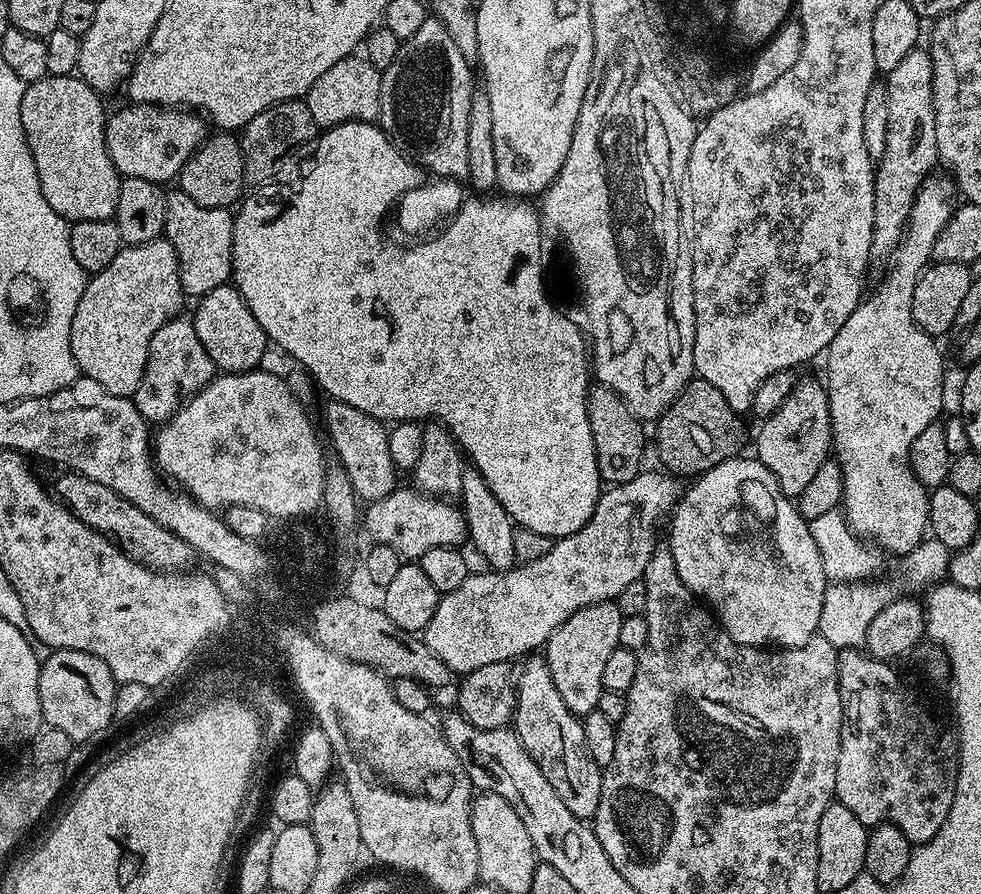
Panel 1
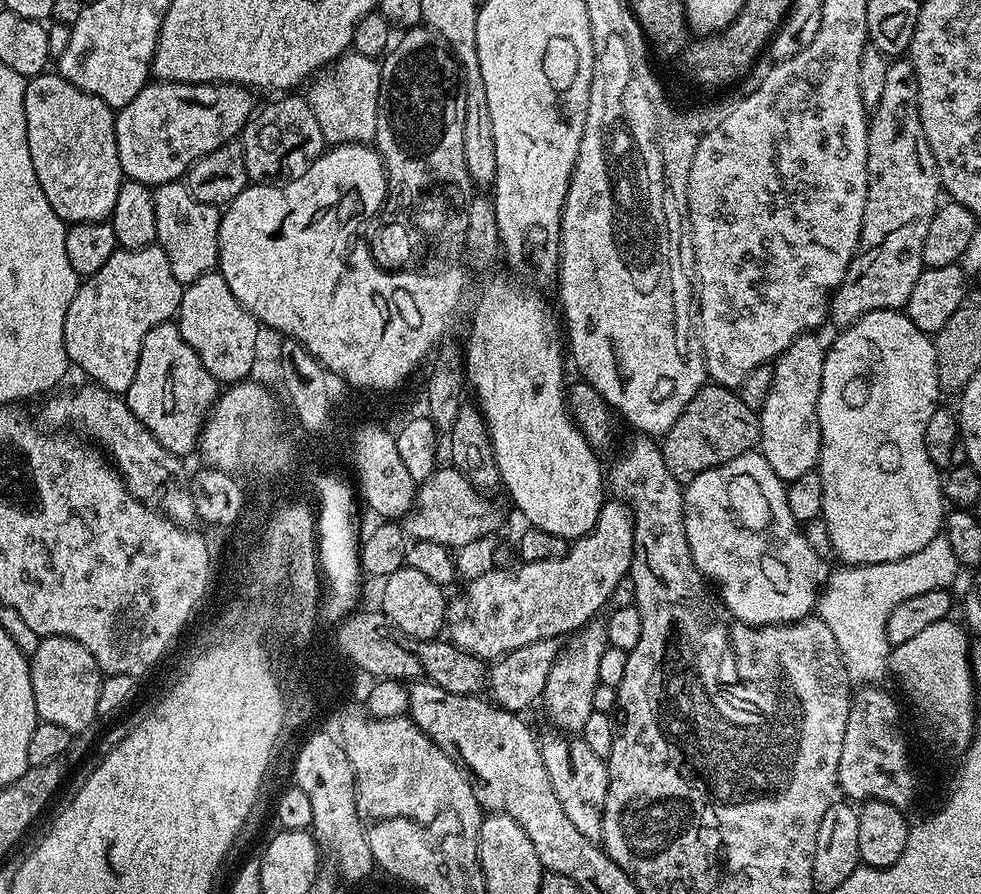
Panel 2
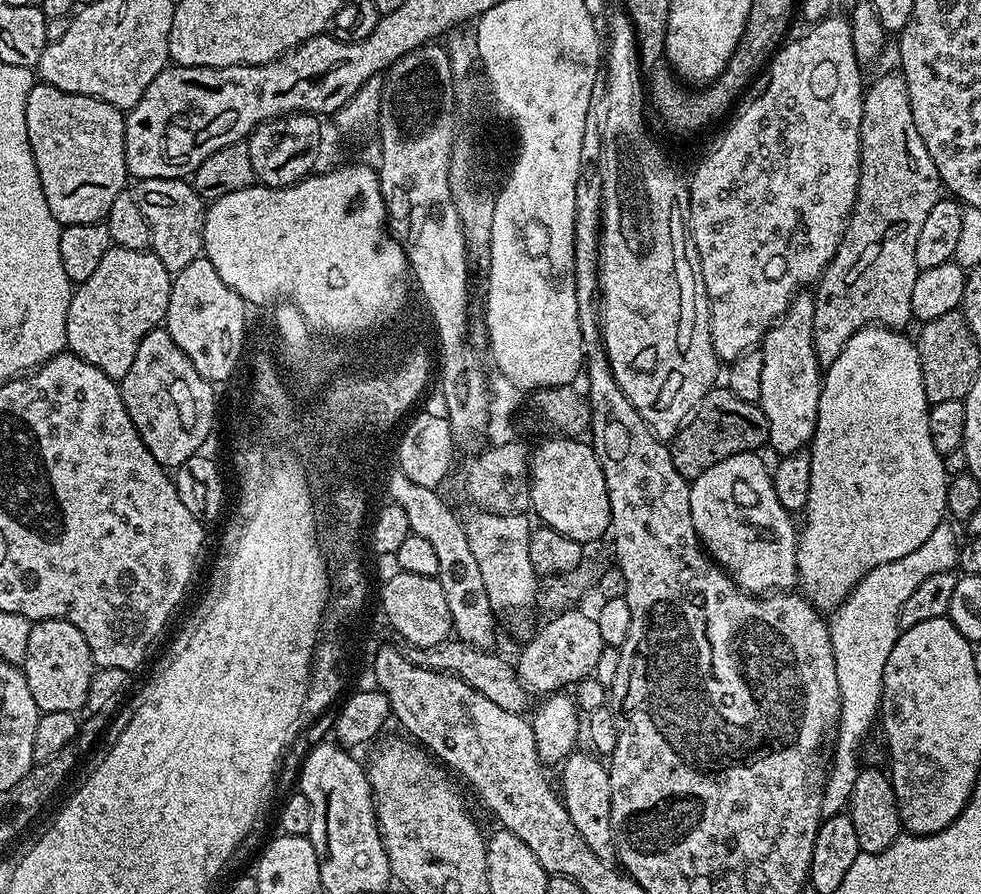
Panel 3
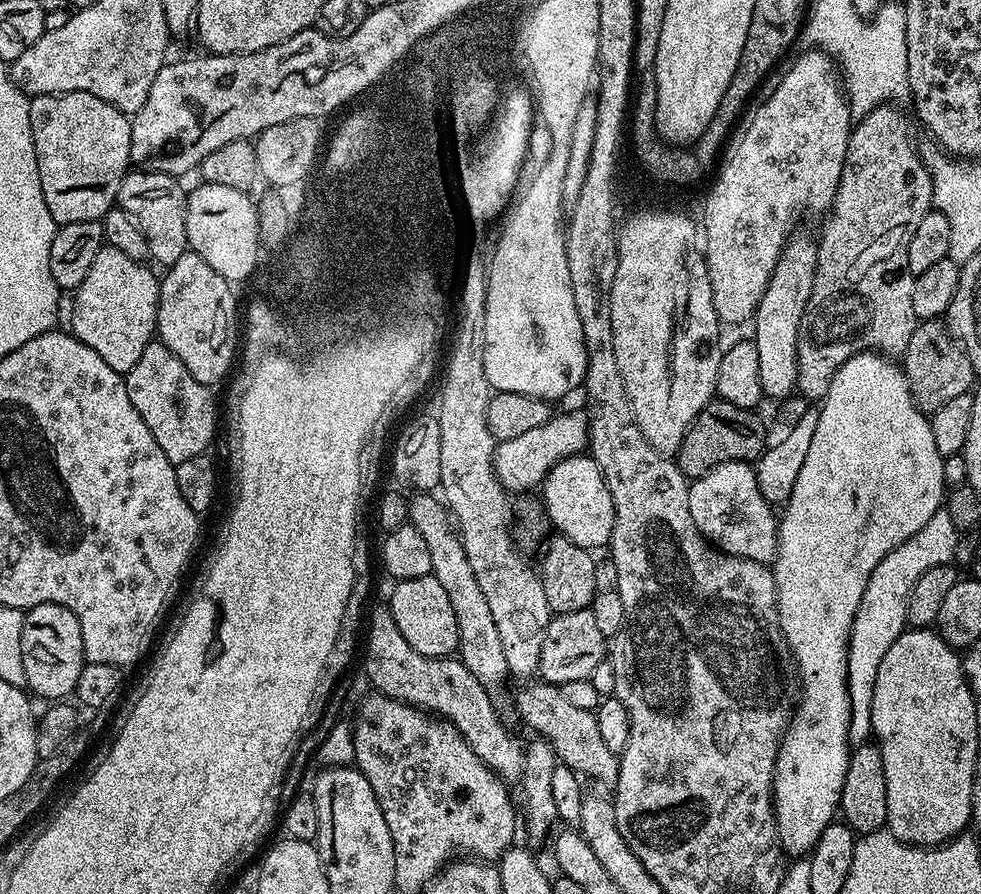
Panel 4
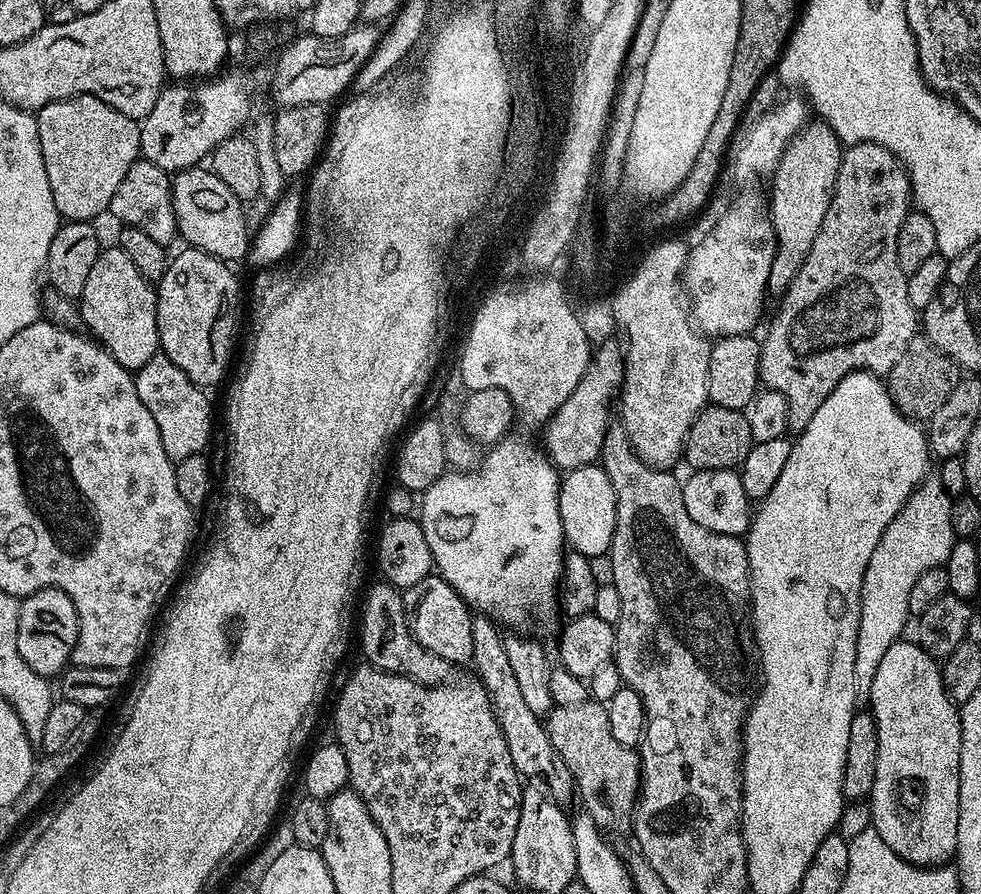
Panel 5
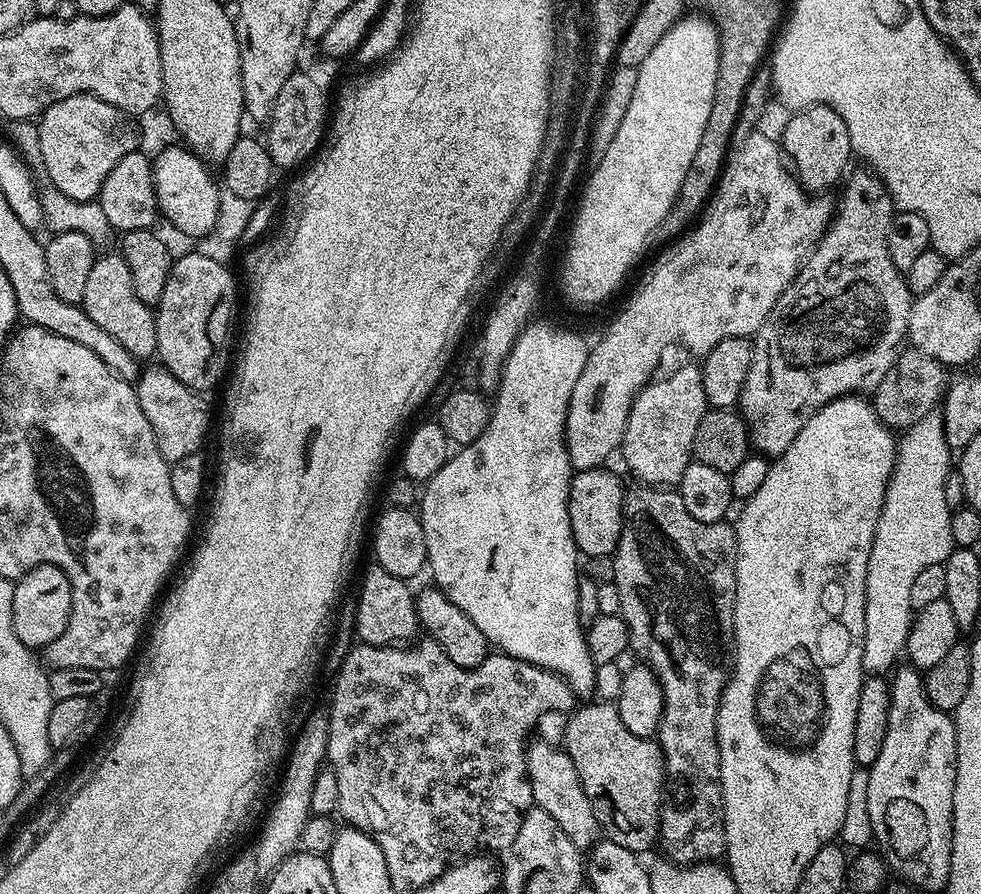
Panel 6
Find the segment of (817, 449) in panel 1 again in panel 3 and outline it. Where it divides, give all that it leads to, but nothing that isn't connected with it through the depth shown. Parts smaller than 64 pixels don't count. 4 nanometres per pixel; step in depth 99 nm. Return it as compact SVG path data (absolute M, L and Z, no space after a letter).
M801 290L792 297L784 315L765 334L758 351L762 354L760 408L768 419L768 444L780 456L805 451L816 435L816 419L822 387L822 362L814 350L813 293Z

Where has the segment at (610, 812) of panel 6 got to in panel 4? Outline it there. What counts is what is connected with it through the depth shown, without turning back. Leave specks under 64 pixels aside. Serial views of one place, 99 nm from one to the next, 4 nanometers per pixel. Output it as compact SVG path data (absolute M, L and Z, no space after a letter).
M528 682L520 693L515 693L514 704L518 716L533 728L537 737L546 739L554 750L557 761L563 767L574 770L581 778L589 776L600 784L615 785L620 769L617 753L612 752L602 742L602 734L598 731L598 722L593 710L581 710L573 706L570 698L566 698L563 687L543 682Z

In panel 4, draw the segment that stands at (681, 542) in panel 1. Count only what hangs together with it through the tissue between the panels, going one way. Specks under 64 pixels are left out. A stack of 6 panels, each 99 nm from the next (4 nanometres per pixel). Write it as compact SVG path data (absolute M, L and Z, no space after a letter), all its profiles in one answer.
M743 460L726 462L705 476L695 477L689 483L688 493L690 518L694 518L694 526L698 526L709 544L729 556L741 556L759 564L775 561L778 516L773 505L762 498L756 470L751 463Z

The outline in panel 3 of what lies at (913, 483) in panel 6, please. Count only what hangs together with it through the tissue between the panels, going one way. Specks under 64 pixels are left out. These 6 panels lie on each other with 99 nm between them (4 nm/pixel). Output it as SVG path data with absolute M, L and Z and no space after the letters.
M945 522L913 550L906 558L886 562L870 574L866 574L854 586L839 608L831 613L828 633L832 639L834 670L838 670L838 694L840 695L840 718L834 725L836 749L832 752L832 769L827 769L822 780L820 794L821 817L839 816L847 809L850 794L854 794L854 781L862 767L860 747L878 720L882 698L882 670L886 670L886 658L894 650L894 642L901 634L900 615L910 594L930 574L953 571L960 558L961 545L956 544L956 532L951 523Z

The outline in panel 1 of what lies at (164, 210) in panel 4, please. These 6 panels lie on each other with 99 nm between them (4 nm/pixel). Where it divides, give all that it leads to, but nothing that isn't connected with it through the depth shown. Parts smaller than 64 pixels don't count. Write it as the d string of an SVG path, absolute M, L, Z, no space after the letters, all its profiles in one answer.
M173 190L164 197L166 202L166 218L163 235L174 246L176 257L180 263L180 285L185 297L199 298L210 294L218 286L232 280L232 247L234 246L234 230L232 229L233 213L227 208L203 208L194 202L186 193Z

